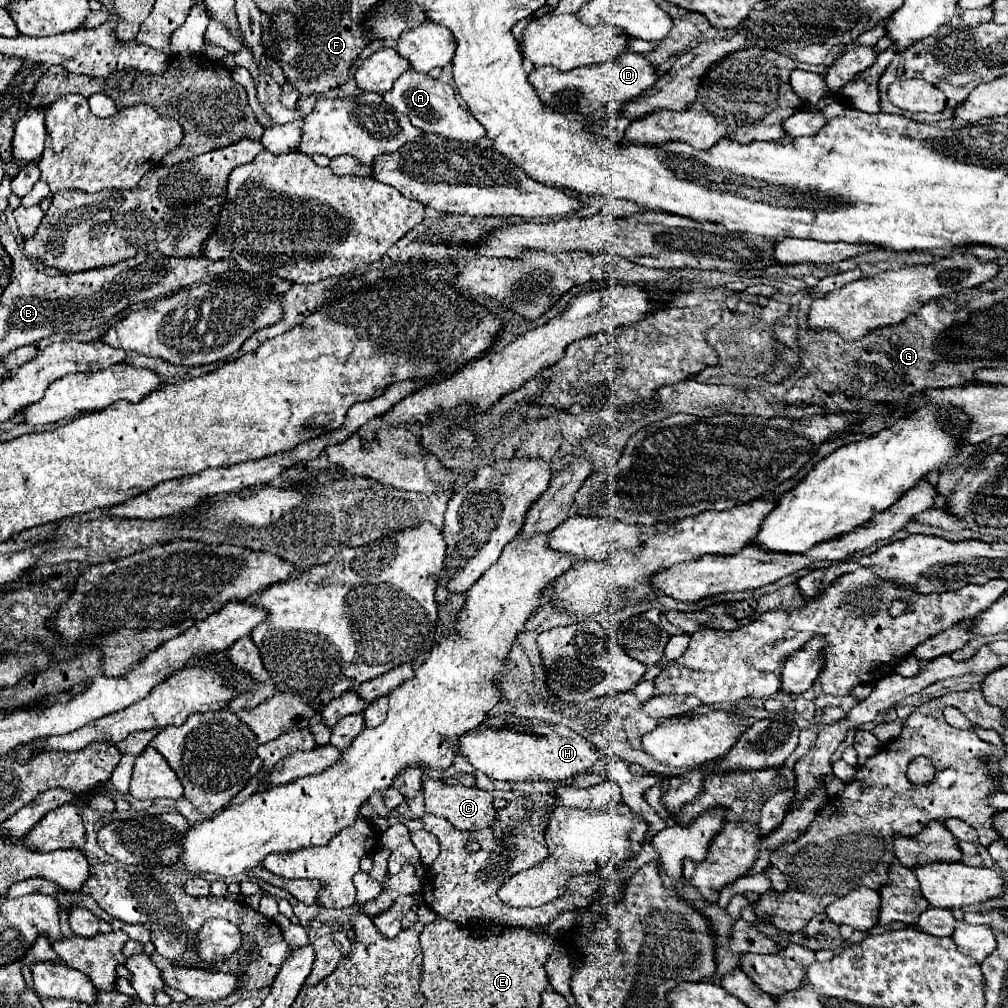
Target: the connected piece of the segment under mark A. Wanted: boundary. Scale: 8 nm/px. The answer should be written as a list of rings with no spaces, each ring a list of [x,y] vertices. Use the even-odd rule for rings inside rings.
[[[409,69],[407,73],[403,73],[393,87],[383,95],[385,103],[391,105],[395,111],[405,113],[411,123],[419,129],[423,129],[425,133],[437,133],[445,139],[453,139],[453,141],[463,141],[463,143],[473,143],[477,145],[483,137],[485,137],[485,129],[483,125],[467,111],[459,105],[459,101],[455,99],[455,91],[451,85],[445,85],[437,79],[431,79],[429,75],[417,73],[415,69]]]

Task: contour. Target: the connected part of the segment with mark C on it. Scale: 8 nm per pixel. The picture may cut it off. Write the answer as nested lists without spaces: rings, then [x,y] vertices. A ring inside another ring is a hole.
[[[437,779],[423,781],[423,795],[425,795],[425,811],[447,819],[453,827],[461,831],[477,831],[485,829],[495,821],[497,811],[493,809],[493,795],[479,789],[479,787],[465,787],[465,785],[445,785]]]

